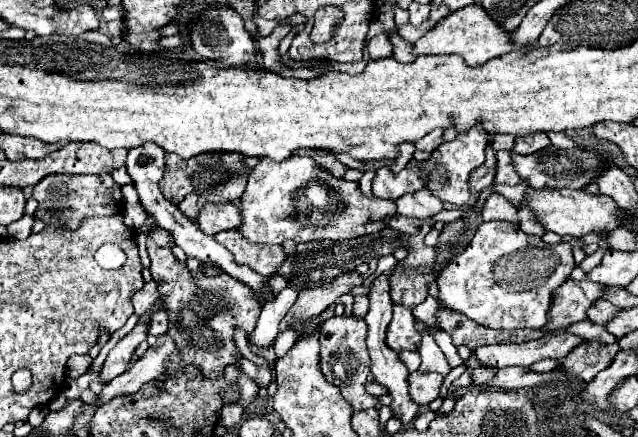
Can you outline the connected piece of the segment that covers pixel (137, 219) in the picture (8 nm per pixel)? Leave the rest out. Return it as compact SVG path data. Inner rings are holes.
M133 184L125 185L121 189L124 195L124 223L135 232L134 234L137 234L147 218L147 213L139 202L139 196Z

